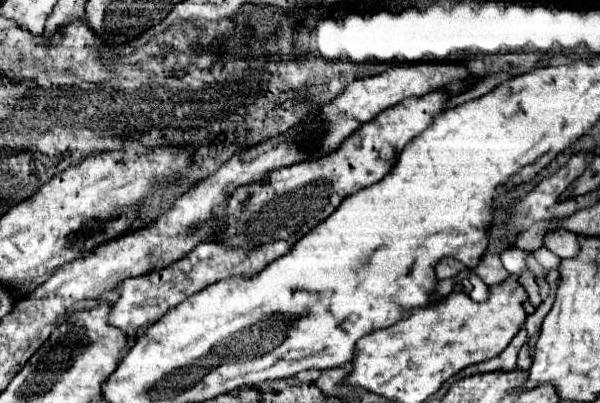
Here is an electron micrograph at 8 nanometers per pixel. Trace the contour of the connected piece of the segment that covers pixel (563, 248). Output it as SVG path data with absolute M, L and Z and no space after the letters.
M552 230L544 236L544 246L550 248L554 254L558 254L560 258L574 258L578 256L578 236L574 232L568 230Z

